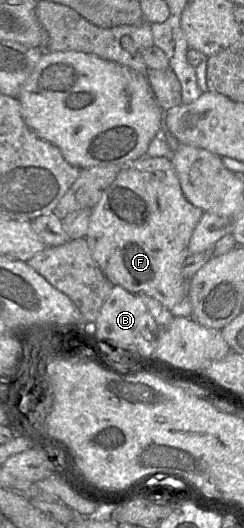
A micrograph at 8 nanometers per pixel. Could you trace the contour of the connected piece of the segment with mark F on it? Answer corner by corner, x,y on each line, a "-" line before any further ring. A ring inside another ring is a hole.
146,155
132,161
131,163
125,163
123,165
124,166
117,174
115,180
104,191
99,201
91,208
89,226
85,238
94,260
113,285
120,285
133,294
145,294
151,296
158,300
164,307
171,310
184,298
185,295
189,295
189,284
187,283
188,279
185,279
182,275
182,265
188,256
188,245
193,230
204,211
192,205
184,196
181,190
178,175
169,158
150,157

